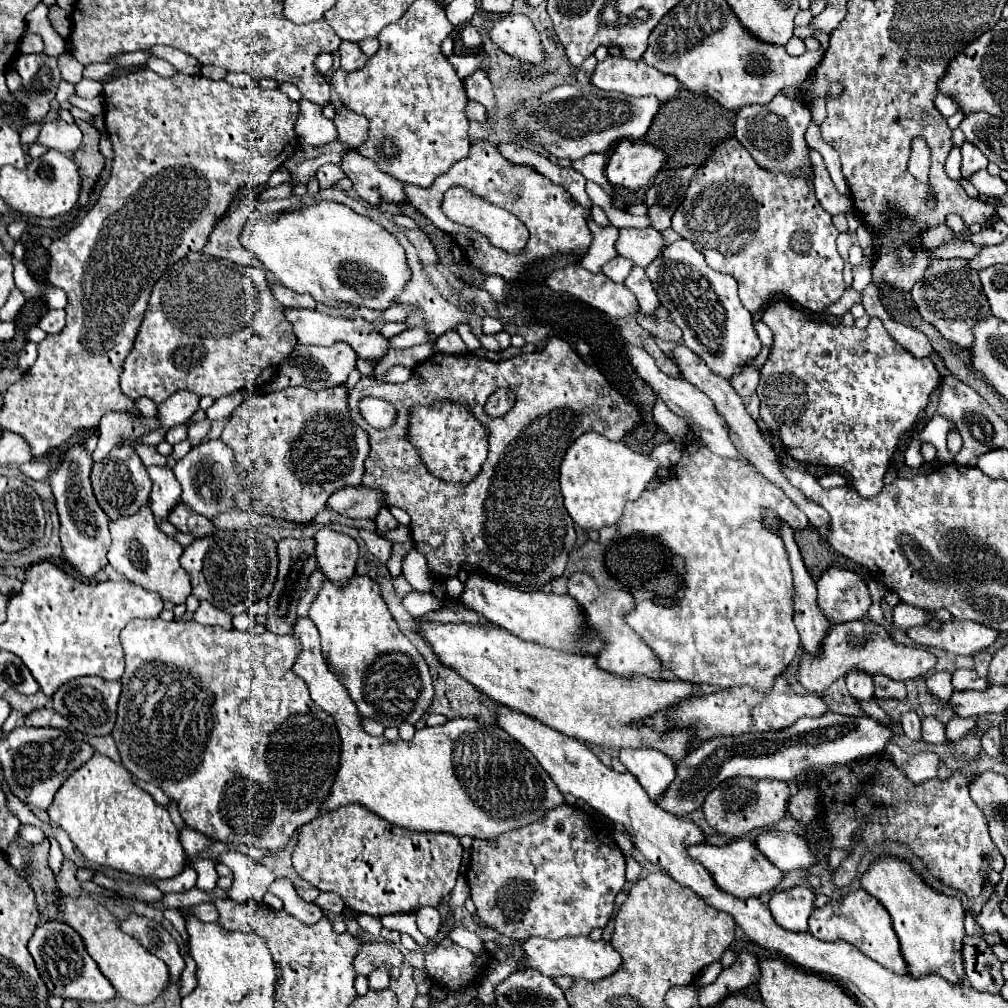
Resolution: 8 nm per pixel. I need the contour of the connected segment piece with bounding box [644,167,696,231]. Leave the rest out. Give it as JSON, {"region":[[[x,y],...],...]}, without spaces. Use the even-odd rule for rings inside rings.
{"region":[[[682,167],[682,169],[662,169],[654,179],[652,185],[646,191],[646,207],[648,207],[648,219],[650,227],[656,231],[664,231],[670,227],[670,219],[678,205],[684,199],[684,193],[688,189],[688,183],[692,175],[696,173],[696,167]]]}

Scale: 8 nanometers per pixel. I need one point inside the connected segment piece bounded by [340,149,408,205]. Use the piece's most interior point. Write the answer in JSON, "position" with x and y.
{"position":[375,186]}

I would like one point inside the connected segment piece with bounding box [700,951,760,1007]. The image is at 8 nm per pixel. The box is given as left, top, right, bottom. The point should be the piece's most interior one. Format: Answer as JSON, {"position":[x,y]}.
{"position":[745,971]}

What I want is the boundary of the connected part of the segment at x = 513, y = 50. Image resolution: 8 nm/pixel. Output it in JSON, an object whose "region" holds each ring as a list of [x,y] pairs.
{"region":[[[506,15],[494,23],[490,39],[508,55],[522,63],[540,63],[546,59],[538,31],[526,15]]]}

